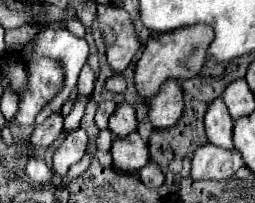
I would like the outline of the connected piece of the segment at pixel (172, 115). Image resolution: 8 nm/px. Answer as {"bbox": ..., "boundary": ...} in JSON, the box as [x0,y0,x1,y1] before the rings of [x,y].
{"bbox":[148,80,184,130],"boundary":[[[168,80],[160,86],[158,96],[150,102],[148,118],[156,130],[164,130],[176,126],[176,122],[182,116],[182,110],[184,110],[182,88],[176,80]]]}

